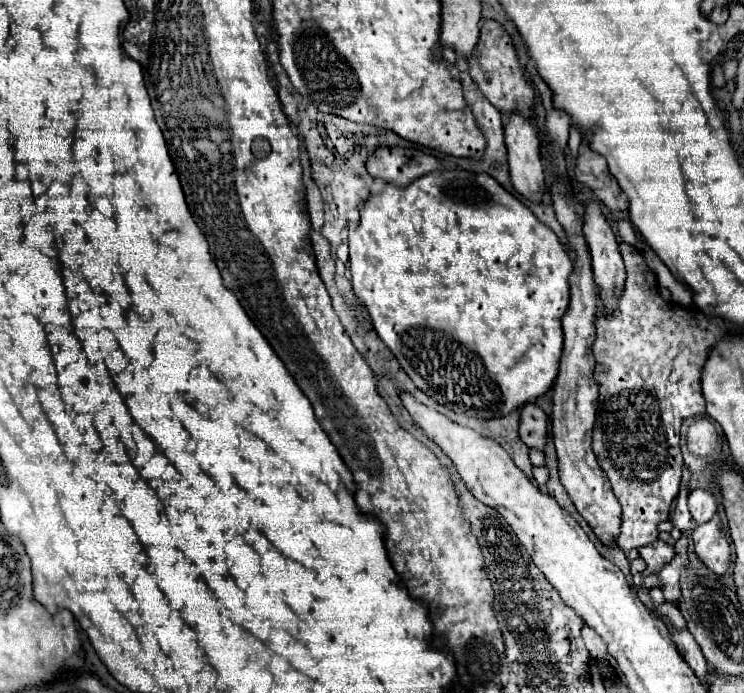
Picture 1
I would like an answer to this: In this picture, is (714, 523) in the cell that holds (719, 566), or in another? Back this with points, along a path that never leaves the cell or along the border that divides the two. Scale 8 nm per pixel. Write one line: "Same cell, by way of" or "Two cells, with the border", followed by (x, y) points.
Same cell, by way of (717, 566), (706, 555)

